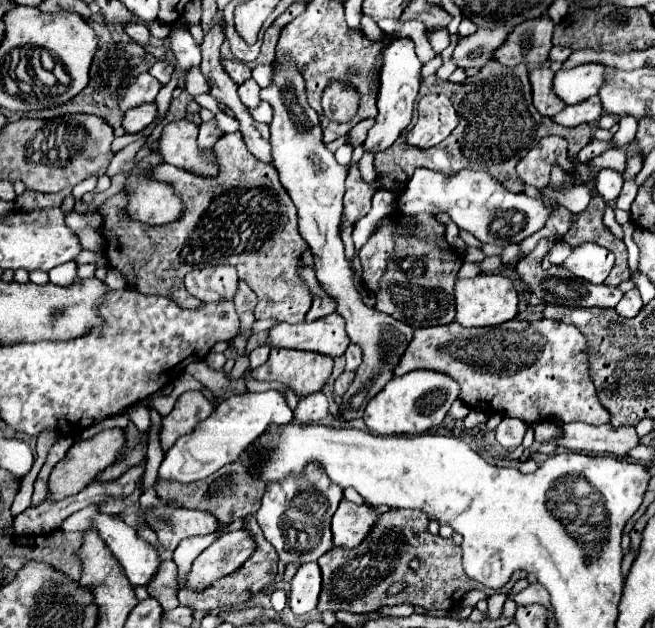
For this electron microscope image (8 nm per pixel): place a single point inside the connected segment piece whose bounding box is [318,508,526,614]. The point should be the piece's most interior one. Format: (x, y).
(356, 579)

